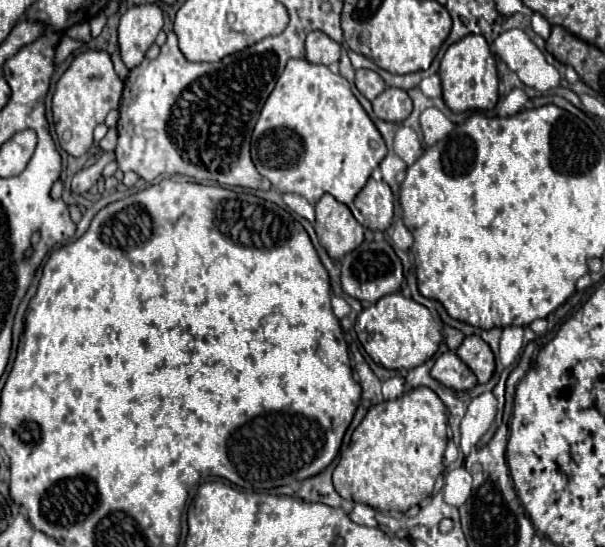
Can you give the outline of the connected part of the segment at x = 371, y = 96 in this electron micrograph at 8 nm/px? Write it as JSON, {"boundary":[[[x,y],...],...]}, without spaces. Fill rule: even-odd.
{"boundary":[[[357,70],[355,86],[367,100],[375,100],[385,90],[383,78],[373,70]]]}

